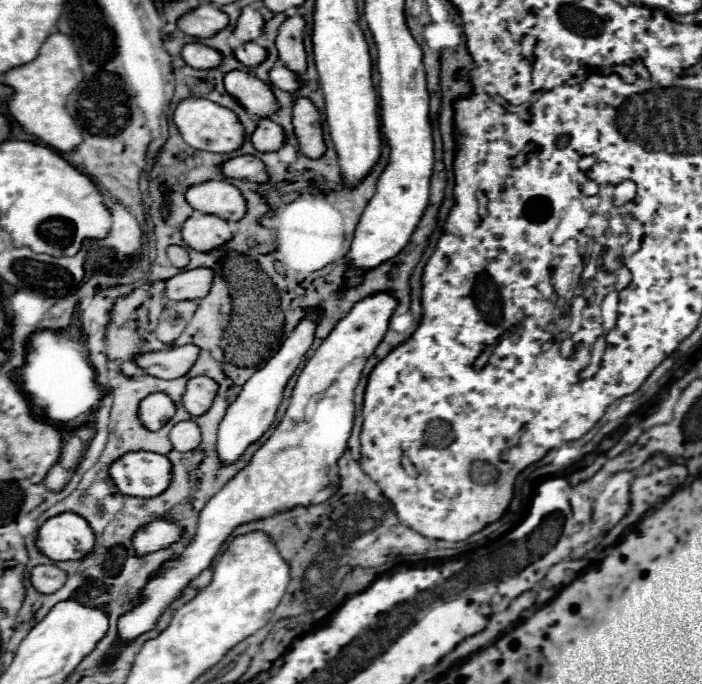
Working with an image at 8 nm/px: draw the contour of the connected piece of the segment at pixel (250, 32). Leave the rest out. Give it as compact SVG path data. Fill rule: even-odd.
M252 7L242 9L234 35L242 41L254 41L260 37L260 33L264 33L264 17L260 17L260 11L256 11Z

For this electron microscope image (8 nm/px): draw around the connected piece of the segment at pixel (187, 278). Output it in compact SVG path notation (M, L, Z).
M206 267L204 269L186 269L166 283L166 297L176 299L176 301L202 299L210 293L212 279L214 279L212 269L206 269Z

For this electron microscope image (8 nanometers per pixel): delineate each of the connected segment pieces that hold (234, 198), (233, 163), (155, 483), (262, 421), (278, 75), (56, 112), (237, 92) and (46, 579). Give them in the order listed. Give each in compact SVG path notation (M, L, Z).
M206 181L186 191L186 201L202 213L216 215L230 223L240 221L246 213L246 201L240 189L228 181Z
M240 155L232 157L224 163L222 173L230 179L246 179L256 183L268 183L268 173L264 169L264 163L254 155Z
M132 451L112 463L110 475L124 495L156 497L172 481L172 463L158 453Z
M308 315L306 319L302 319L298 323L298 327L290 333L290 337L282 343L282 349L260 371L256 371L246 381L238 399L228 407L224 419L218 427L216 451L218 451L218 457L220 457L220 465L236 463L244 455L244 451L252 443L256 443L266 433L266 429L274 423L278 405L280 405L282 395L284 395L284 387L286 387L288 379L294 375L296 367L302 363L304 353L310 349L312 341L314 341L314 321L316 321L314 315Z
M280 63L270 71L270 81L274 87L288 93L296 93L296 89L300 89L300 77L290 69L284 69L284 65Z
M60 31L52 33L44 41L34 61L10 69L8 73L2 75L2 83L14 89L14 95L10 97L8 103L10 115L24 127L26 133L38 137L44 145L60 153L72 151L78 143L82 143L82 133L66 111L66 97L80 85L80 81L82 81L80 57L76 53L72 39Z
M230 71L224 77L224 85L226 85L226 91L250 115L270 117L272 113L276 113L276 109L280 109L280 105L276 105L276 97L274 97L270 85L246 71Z
M38 565L32 571L32 585L40 591L40 593L56 593L64 583L66 583L68 575L58 569L56 565Z

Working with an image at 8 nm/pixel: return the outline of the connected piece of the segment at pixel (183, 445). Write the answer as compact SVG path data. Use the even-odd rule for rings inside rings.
M190 419L172 427L170 441L176 451L192 451L200 445L200 427Z

